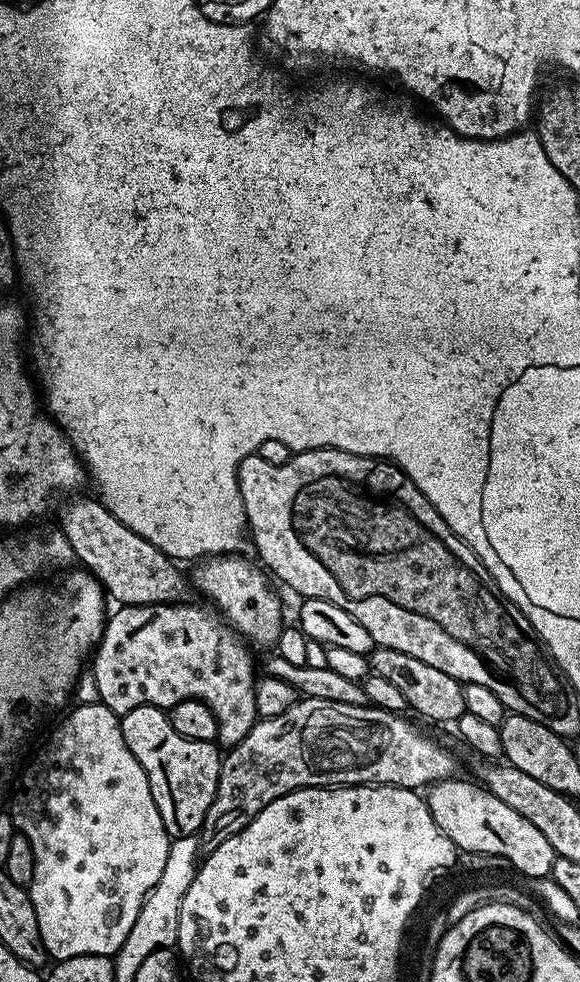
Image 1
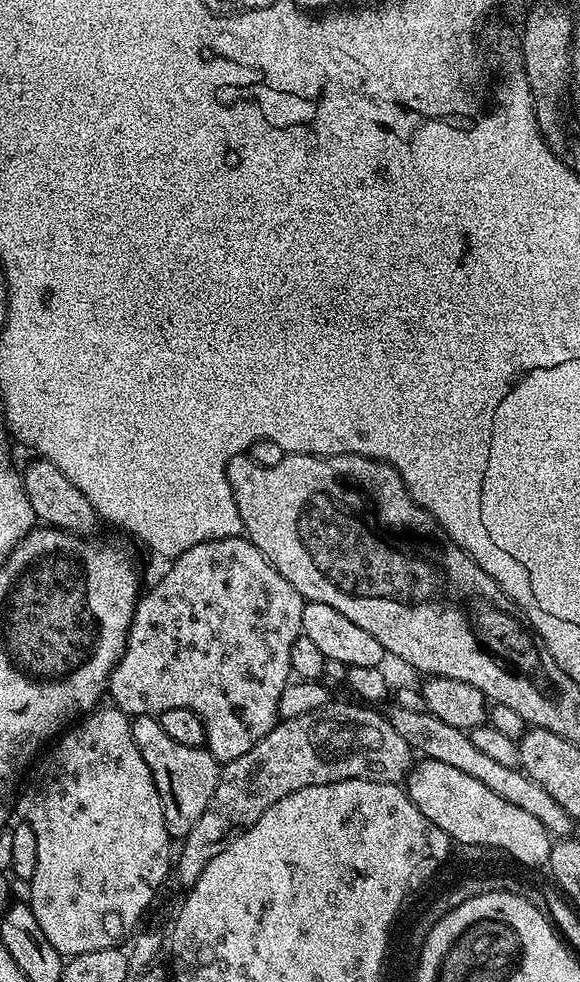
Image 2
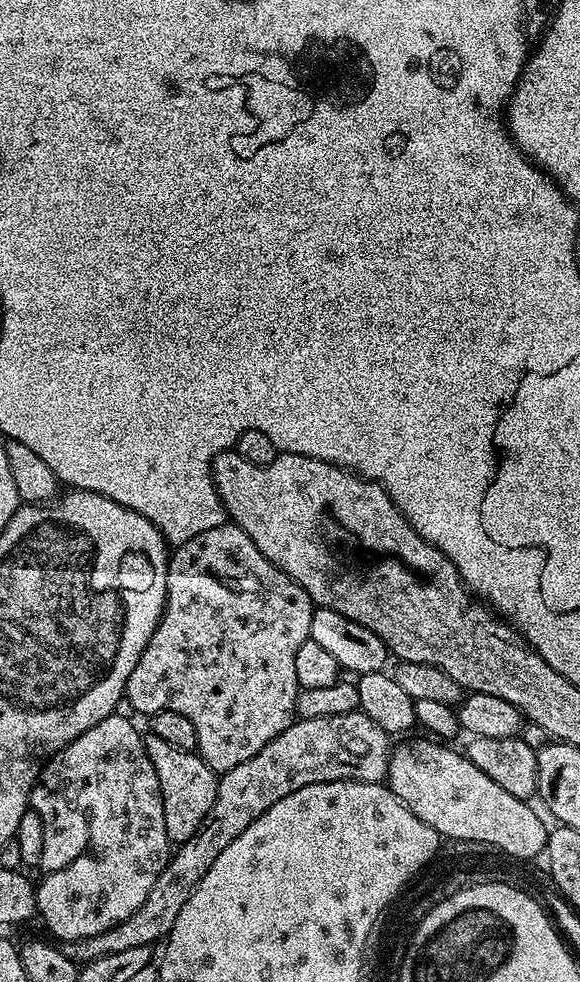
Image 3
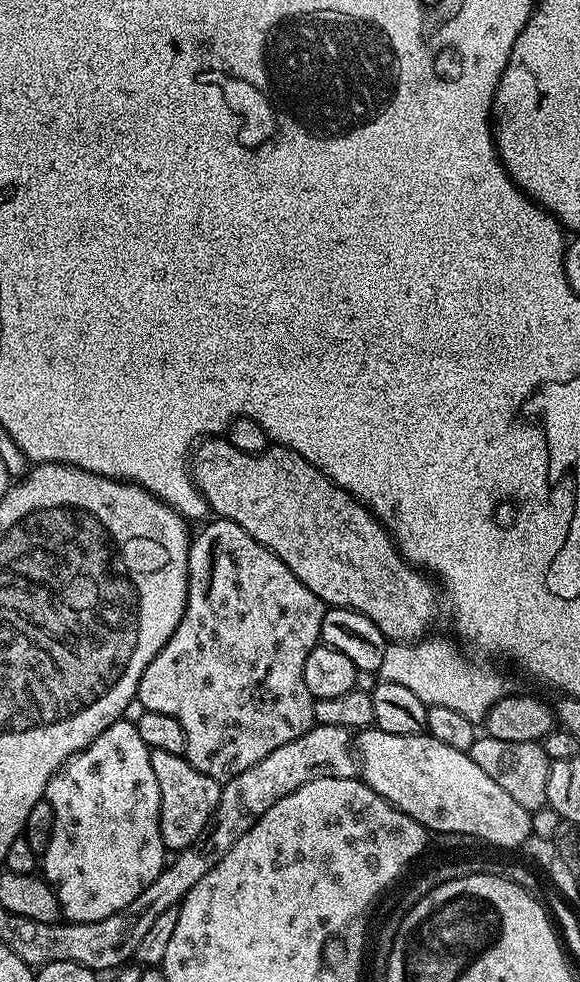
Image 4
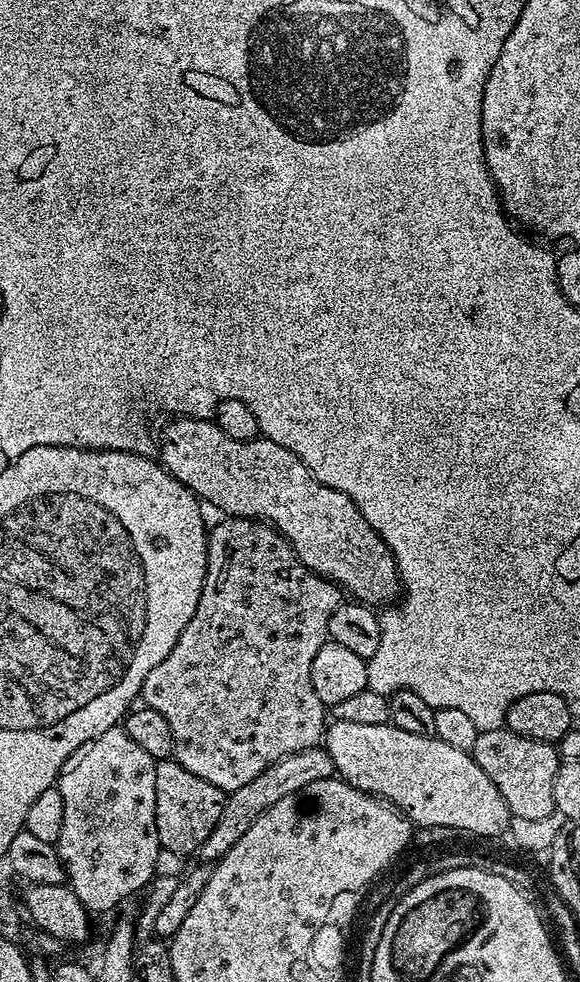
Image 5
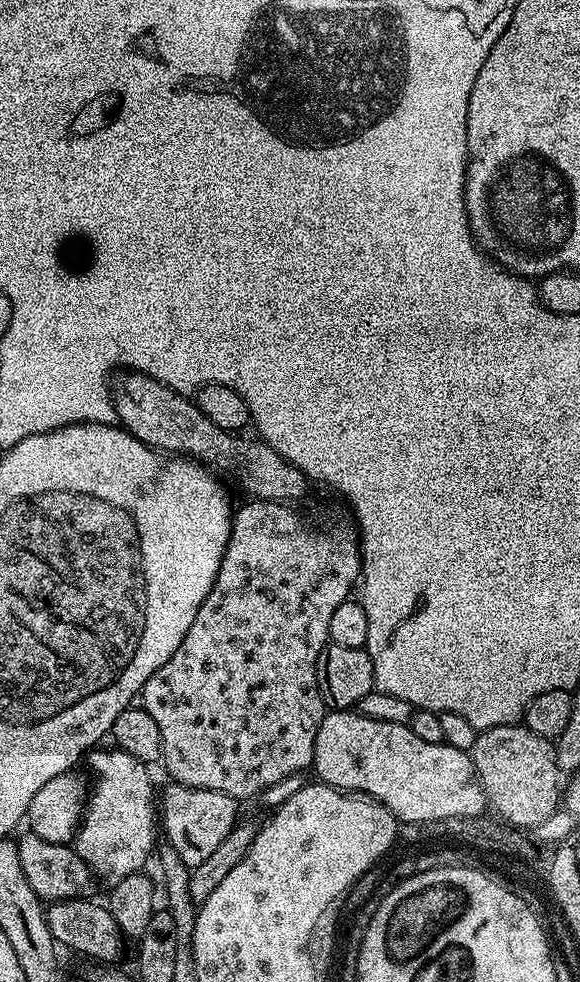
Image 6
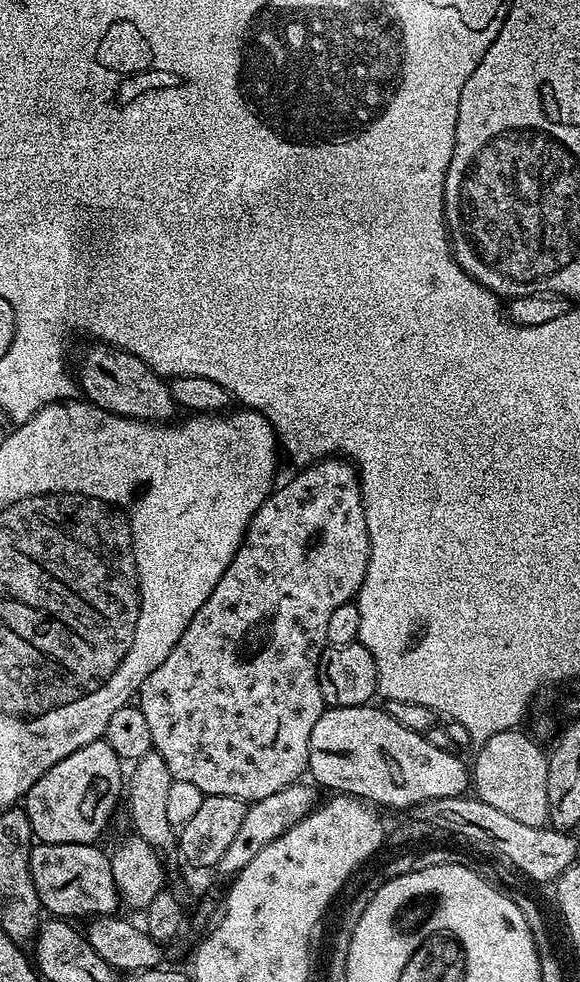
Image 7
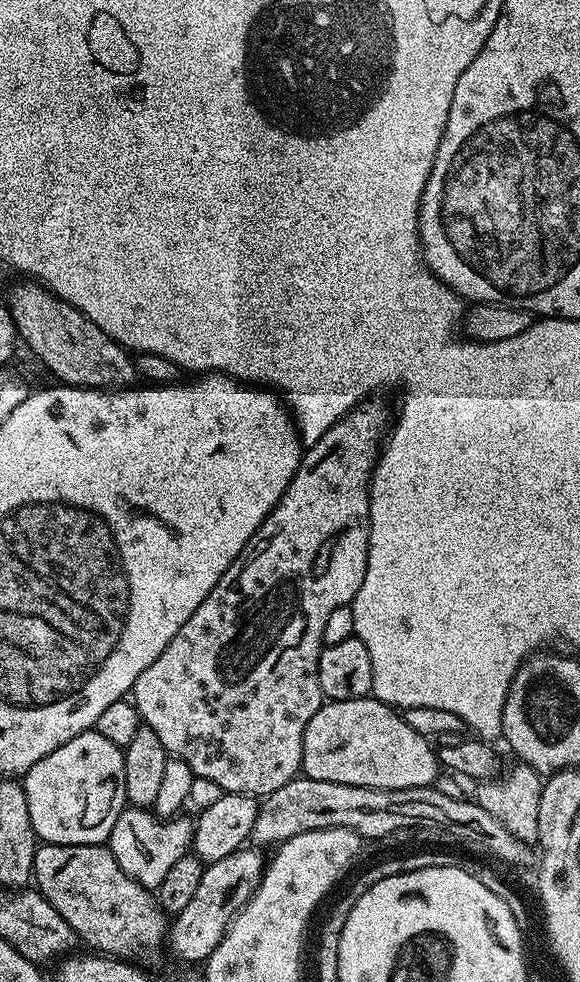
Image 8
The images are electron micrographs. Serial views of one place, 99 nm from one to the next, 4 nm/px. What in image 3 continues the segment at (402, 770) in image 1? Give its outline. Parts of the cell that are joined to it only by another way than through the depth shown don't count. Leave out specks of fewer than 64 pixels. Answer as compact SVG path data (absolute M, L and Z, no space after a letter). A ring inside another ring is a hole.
M361 710L350 714L334 714L330 718L297 719L286 730L282 730L278 738L266 742L266 746L262 746L262 750L258 750L254 758L242 762L242 766L234 766L234 770L223 773L217 779L214 806L210 806L206 818L201 822L196 833L169 855L168 865L158 874L158 882L154 882L154 886L150 886L150 894L146 894L146 902L142 902L142 906L138 906L138 910L134 910L130 918L115 924L113 928L102 934L94 934L90 938L65 943L63 952L71 960L75 960L77 965L83 966L98 958L106 958L106 954L119 954L122 950L131 950L133 946L155 945L156 940L163 941L174 926L174 922L178 922L178 914L182 914L182 906L186 906L186 898L194 894L206 870L214 866L214 858L218 858L218 854L222 854L222 850L226 850L226 846L230 846L230 842L234 842L234 838L238 838L238 834L242 834L242 830L246 830L246 826L250 826L254 818L262 818L262 814L266 814L266 810L270 810L274 802L286 798L286 794L294 794L294 790L302 786L335 780L361 780L367 784L383 781L388 774L390 755L388 742L390 742L390 736Z

